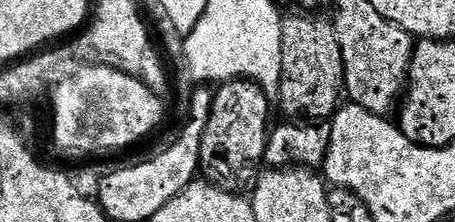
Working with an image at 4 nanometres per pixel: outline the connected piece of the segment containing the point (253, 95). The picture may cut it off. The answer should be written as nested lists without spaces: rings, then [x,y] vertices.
[[[234,79],[216,88],[210,119],[202,137],[199,170],[213,186],[234,193],[244,192],[244,187],[249,189],[254,186],[253,170],[257,167],[257,159],[266,158],[265,126],[269,123],[269,107],[270,99],[257,84],[250,83],[248,79]]]

